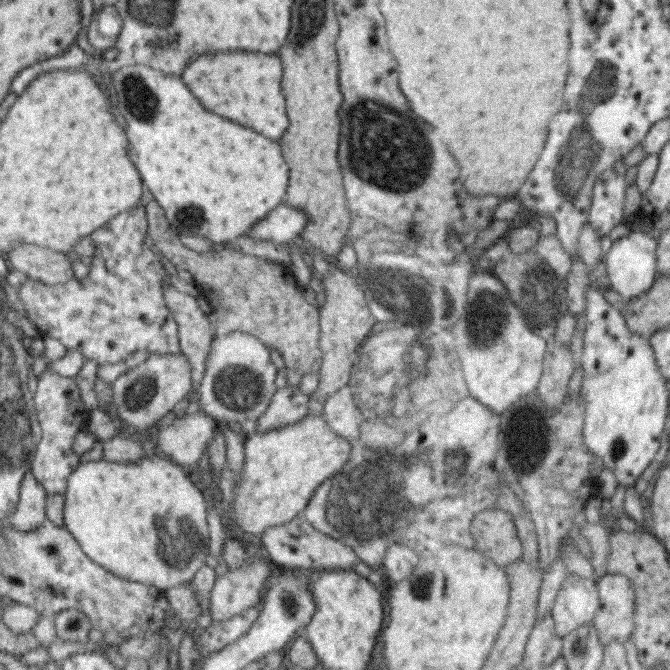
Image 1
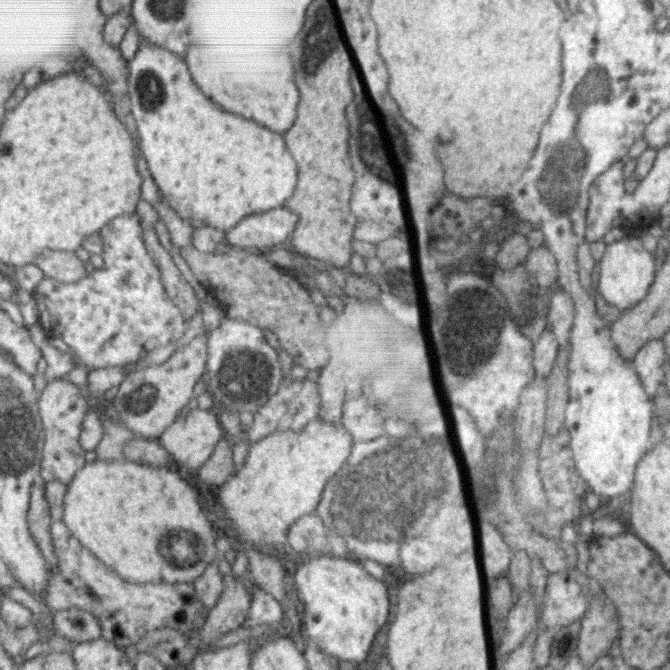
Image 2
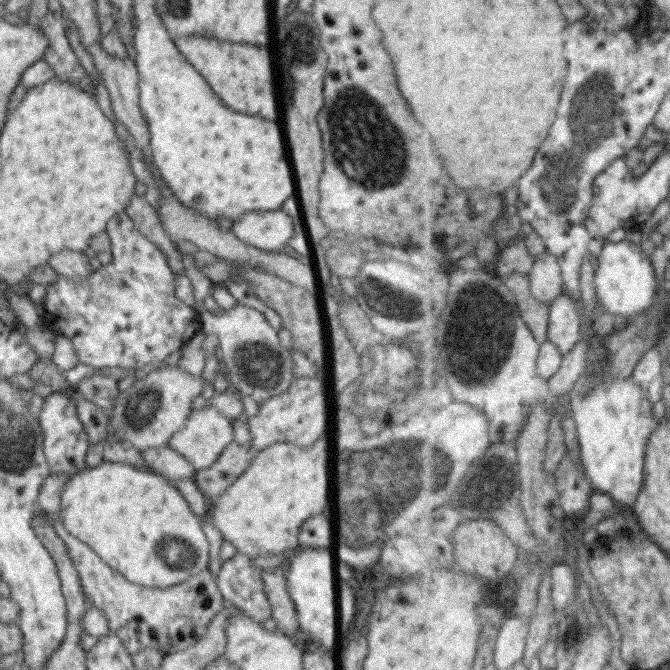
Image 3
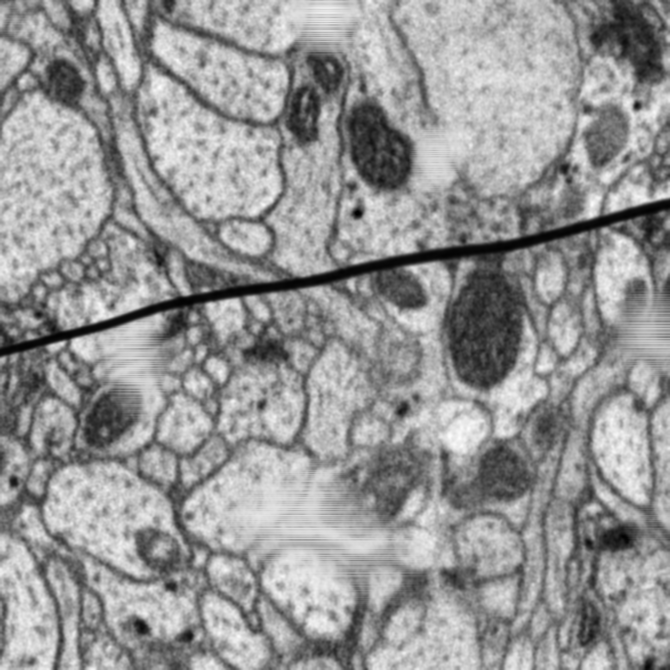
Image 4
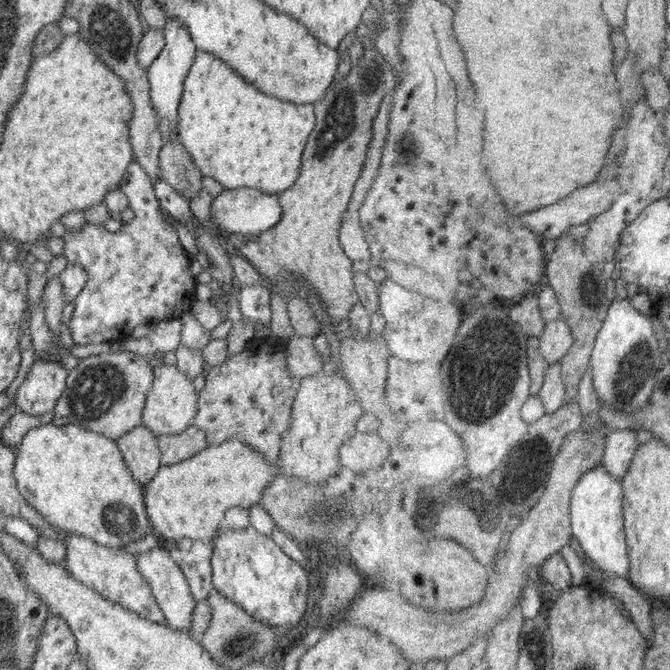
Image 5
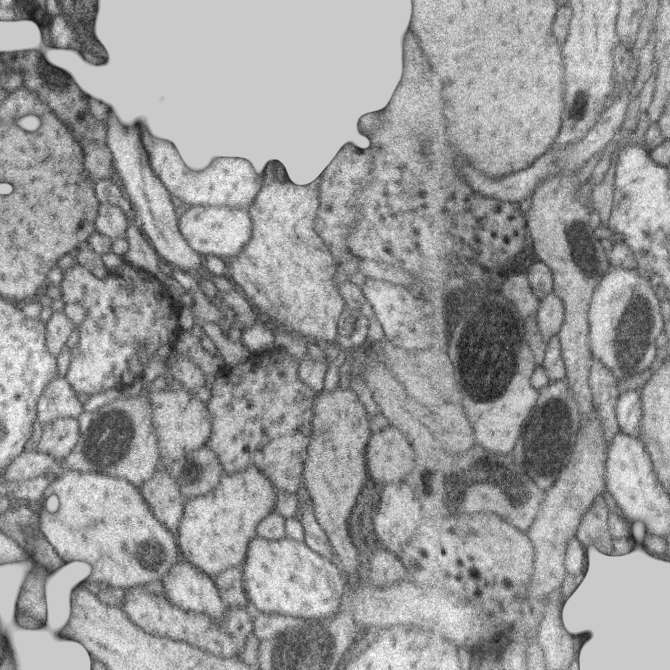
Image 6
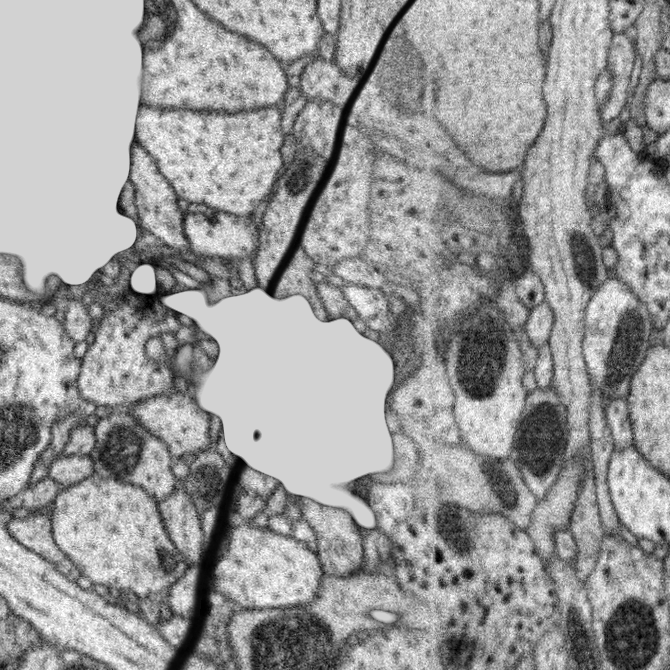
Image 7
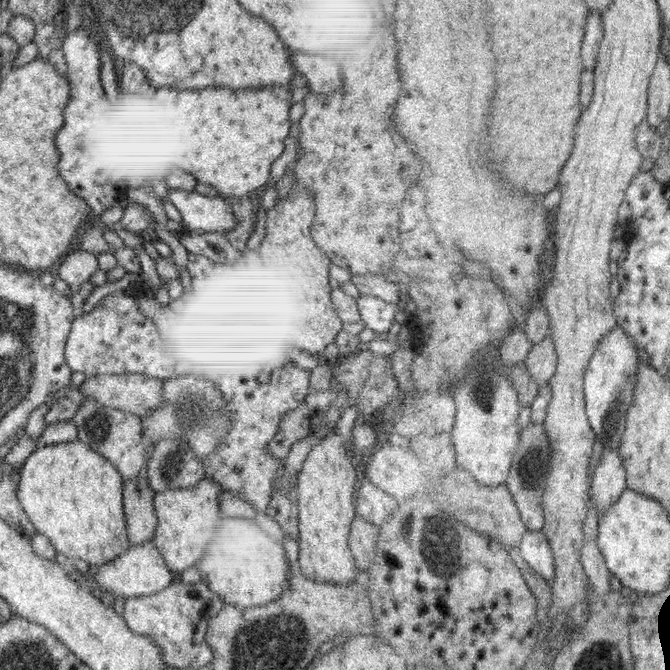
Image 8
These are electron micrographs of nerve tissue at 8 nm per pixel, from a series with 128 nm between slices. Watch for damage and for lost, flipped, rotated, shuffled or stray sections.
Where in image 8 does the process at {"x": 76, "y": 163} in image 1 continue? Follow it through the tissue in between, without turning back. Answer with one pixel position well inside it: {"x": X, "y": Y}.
{"x": 16, "y": 210}

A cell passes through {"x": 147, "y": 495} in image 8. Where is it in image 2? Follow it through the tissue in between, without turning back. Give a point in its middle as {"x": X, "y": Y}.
{"x": 143, "y": 451}

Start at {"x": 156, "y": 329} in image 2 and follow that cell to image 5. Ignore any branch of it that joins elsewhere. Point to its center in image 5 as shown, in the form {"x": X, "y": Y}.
{"x": 142, "y": 273}

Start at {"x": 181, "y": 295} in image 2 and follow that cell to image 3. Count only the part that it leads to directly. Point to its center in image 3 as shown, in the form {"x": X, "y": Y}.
{"x": 144, "y": 217}

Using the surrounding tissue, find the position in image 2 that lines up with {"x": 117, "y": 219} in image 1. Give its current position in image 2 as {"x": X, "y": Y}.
{"x": 121, "y": 218}

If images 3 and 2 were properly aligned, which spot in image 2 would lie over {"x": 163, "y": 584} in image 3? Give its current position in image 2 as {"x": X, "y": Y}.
{"x": 161, "y": 583}

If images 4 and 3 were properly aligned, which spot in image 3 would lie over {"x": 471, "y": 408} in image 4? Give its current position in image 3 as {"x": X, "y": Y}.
{"x": 463, "y": 414}

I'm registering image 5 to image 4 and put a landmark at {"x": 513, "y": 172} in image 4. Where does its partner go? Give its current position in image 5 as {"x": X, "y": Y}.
{"x": 537, "y": 192}

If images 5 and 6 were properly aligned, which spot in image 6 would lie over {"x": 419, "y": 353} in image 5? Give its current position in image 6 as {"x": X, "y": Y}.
{"x": 421, "y": 338}

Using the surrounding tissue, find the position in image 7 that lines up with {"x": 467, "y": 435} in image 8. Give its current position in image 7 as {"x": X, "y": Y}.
{"x": 470, "y": 418}

